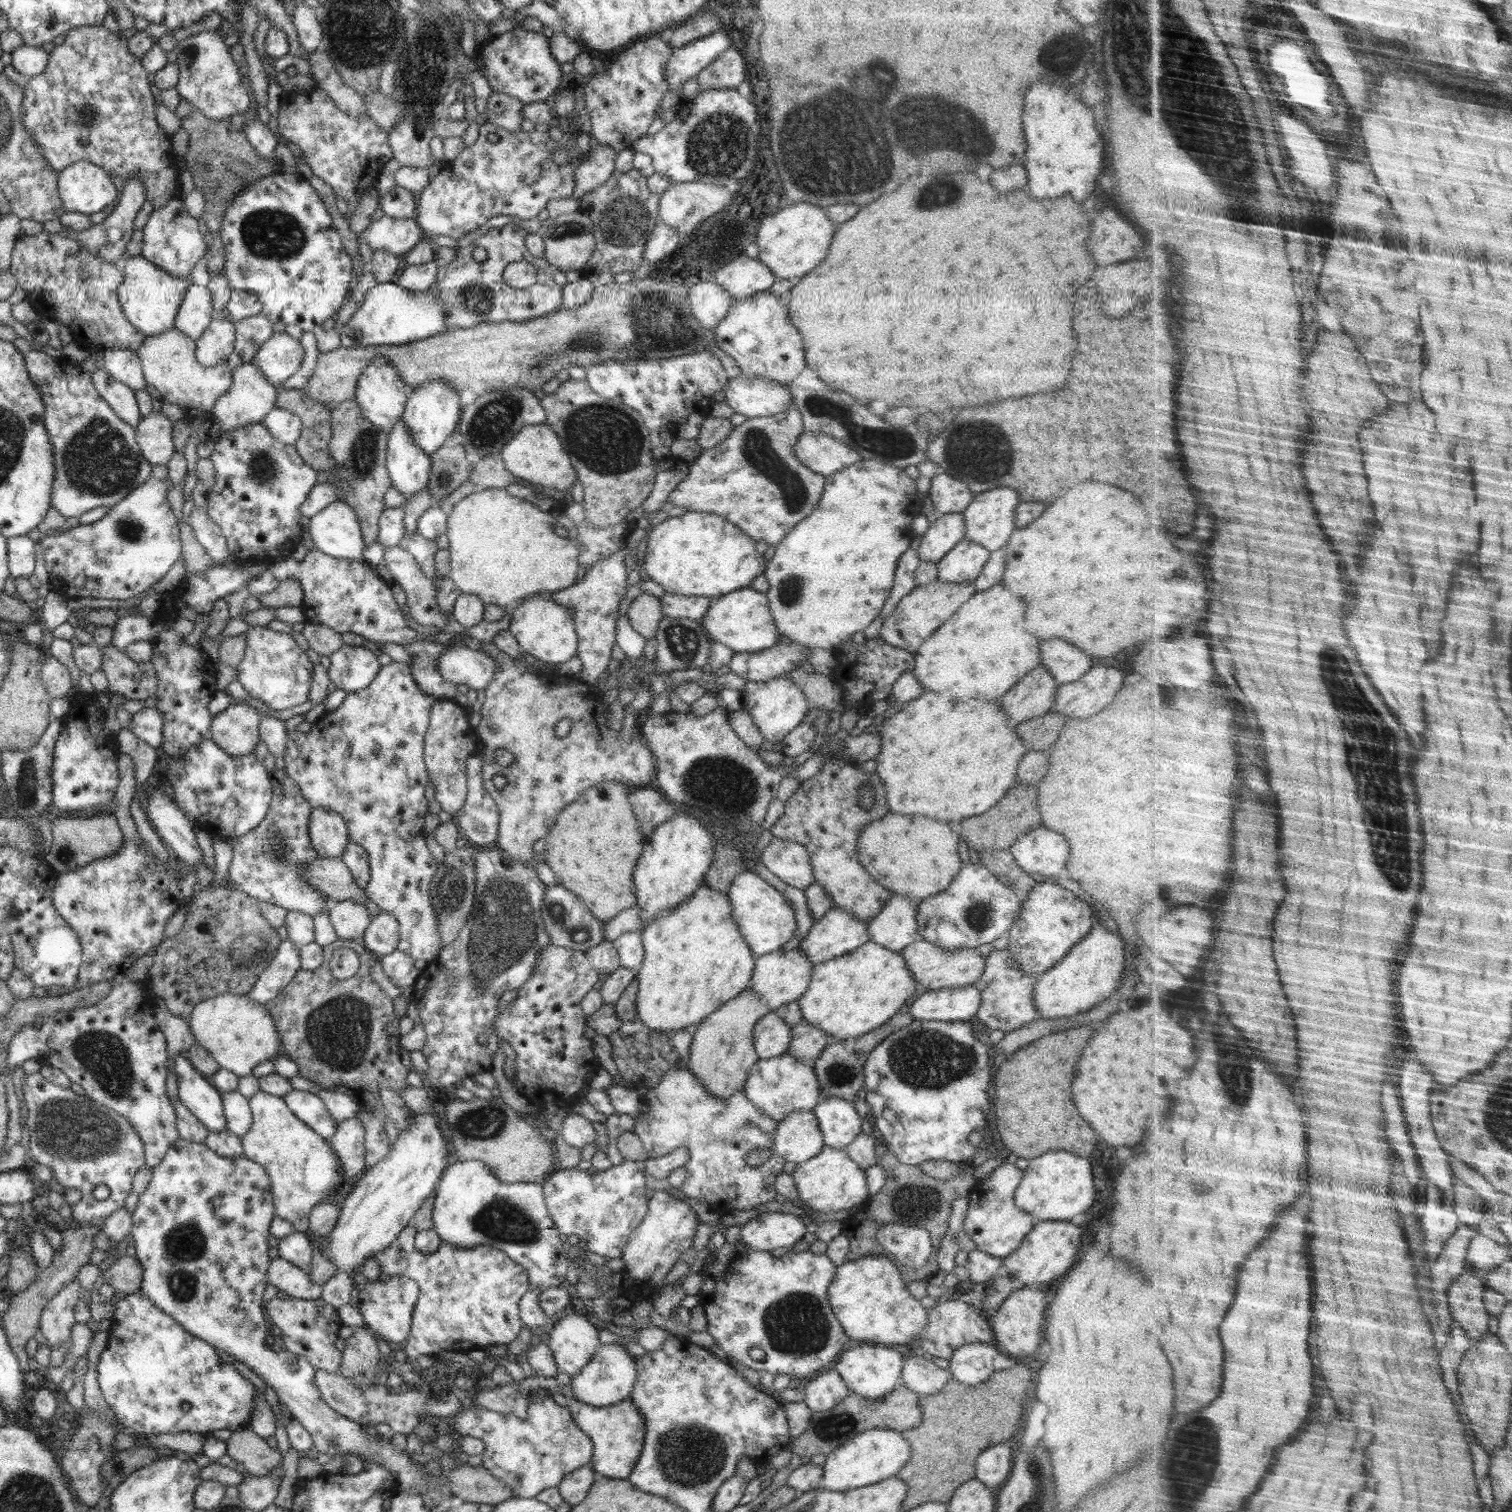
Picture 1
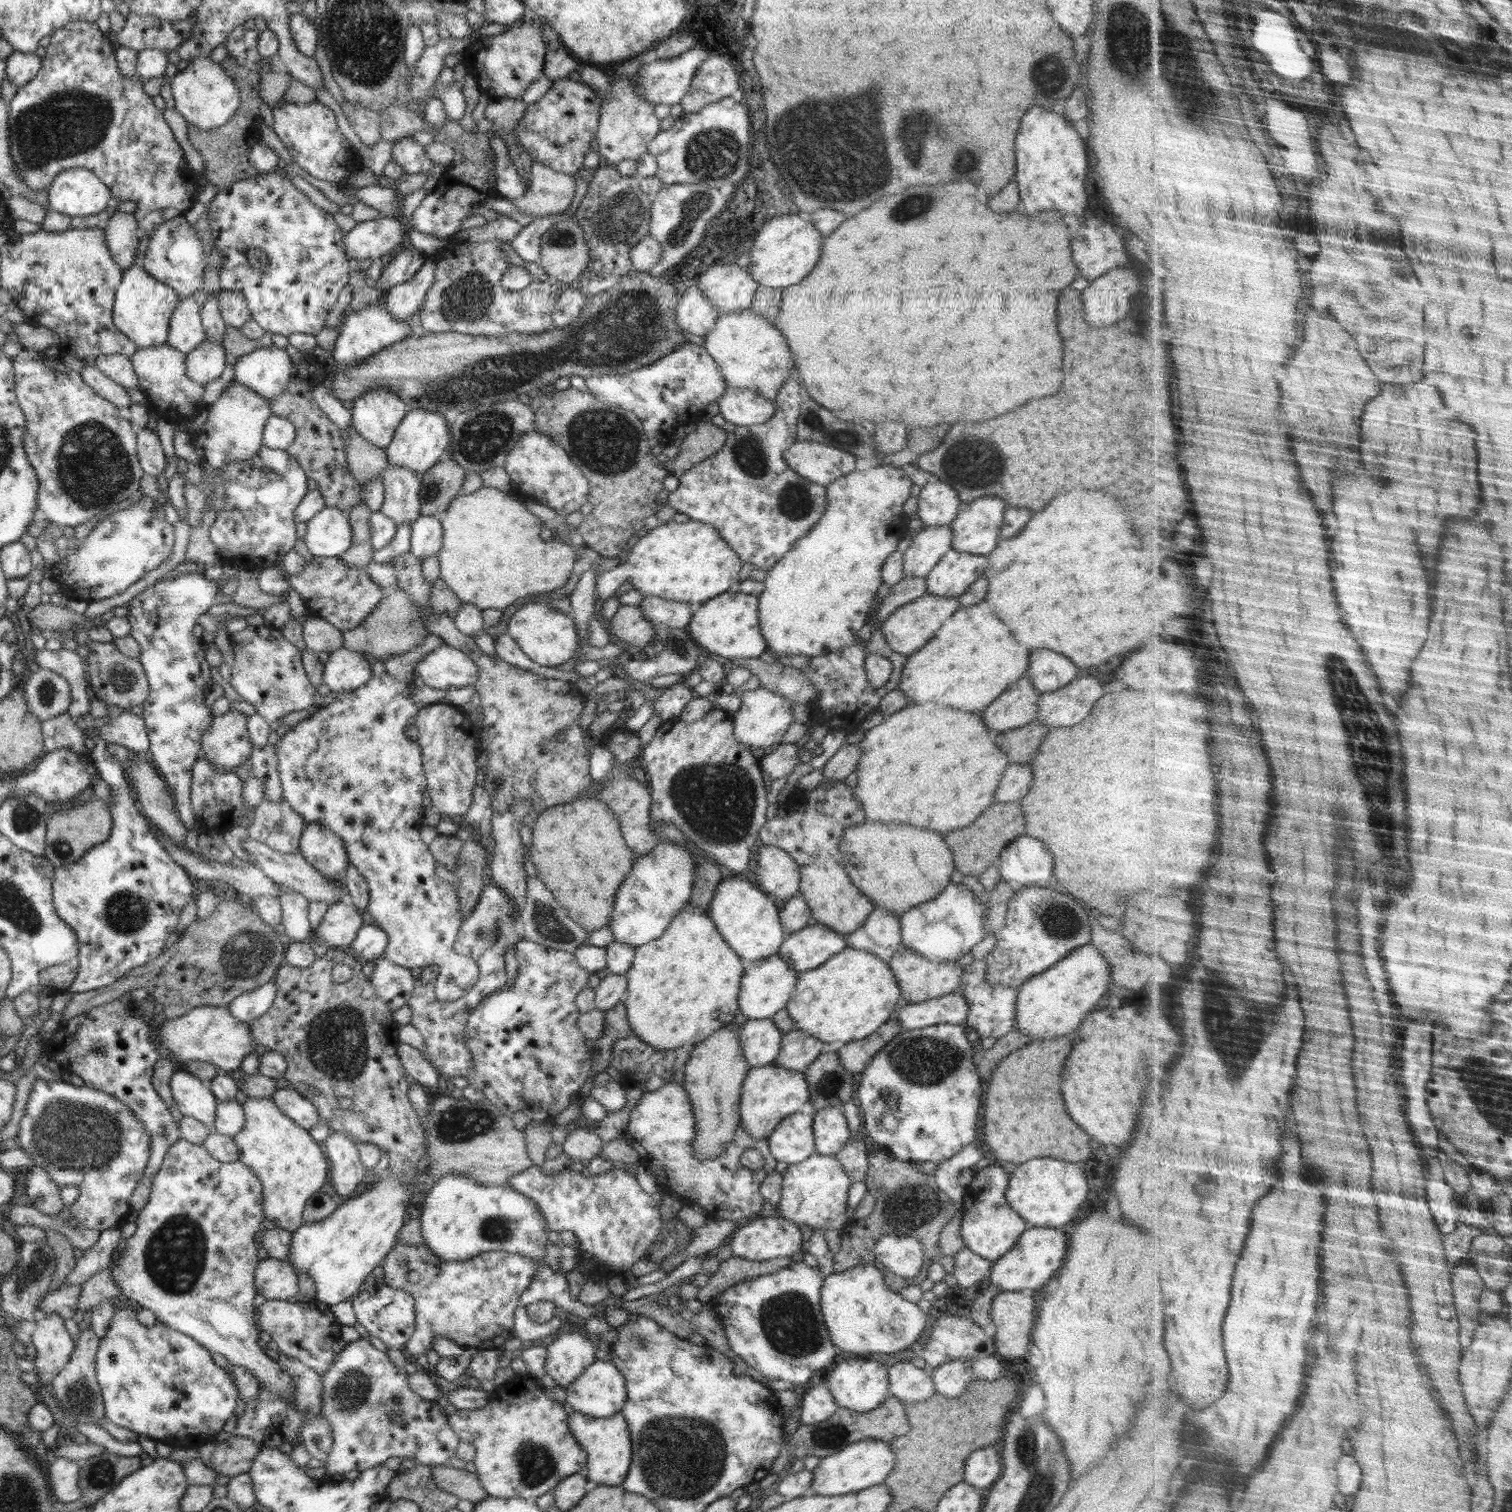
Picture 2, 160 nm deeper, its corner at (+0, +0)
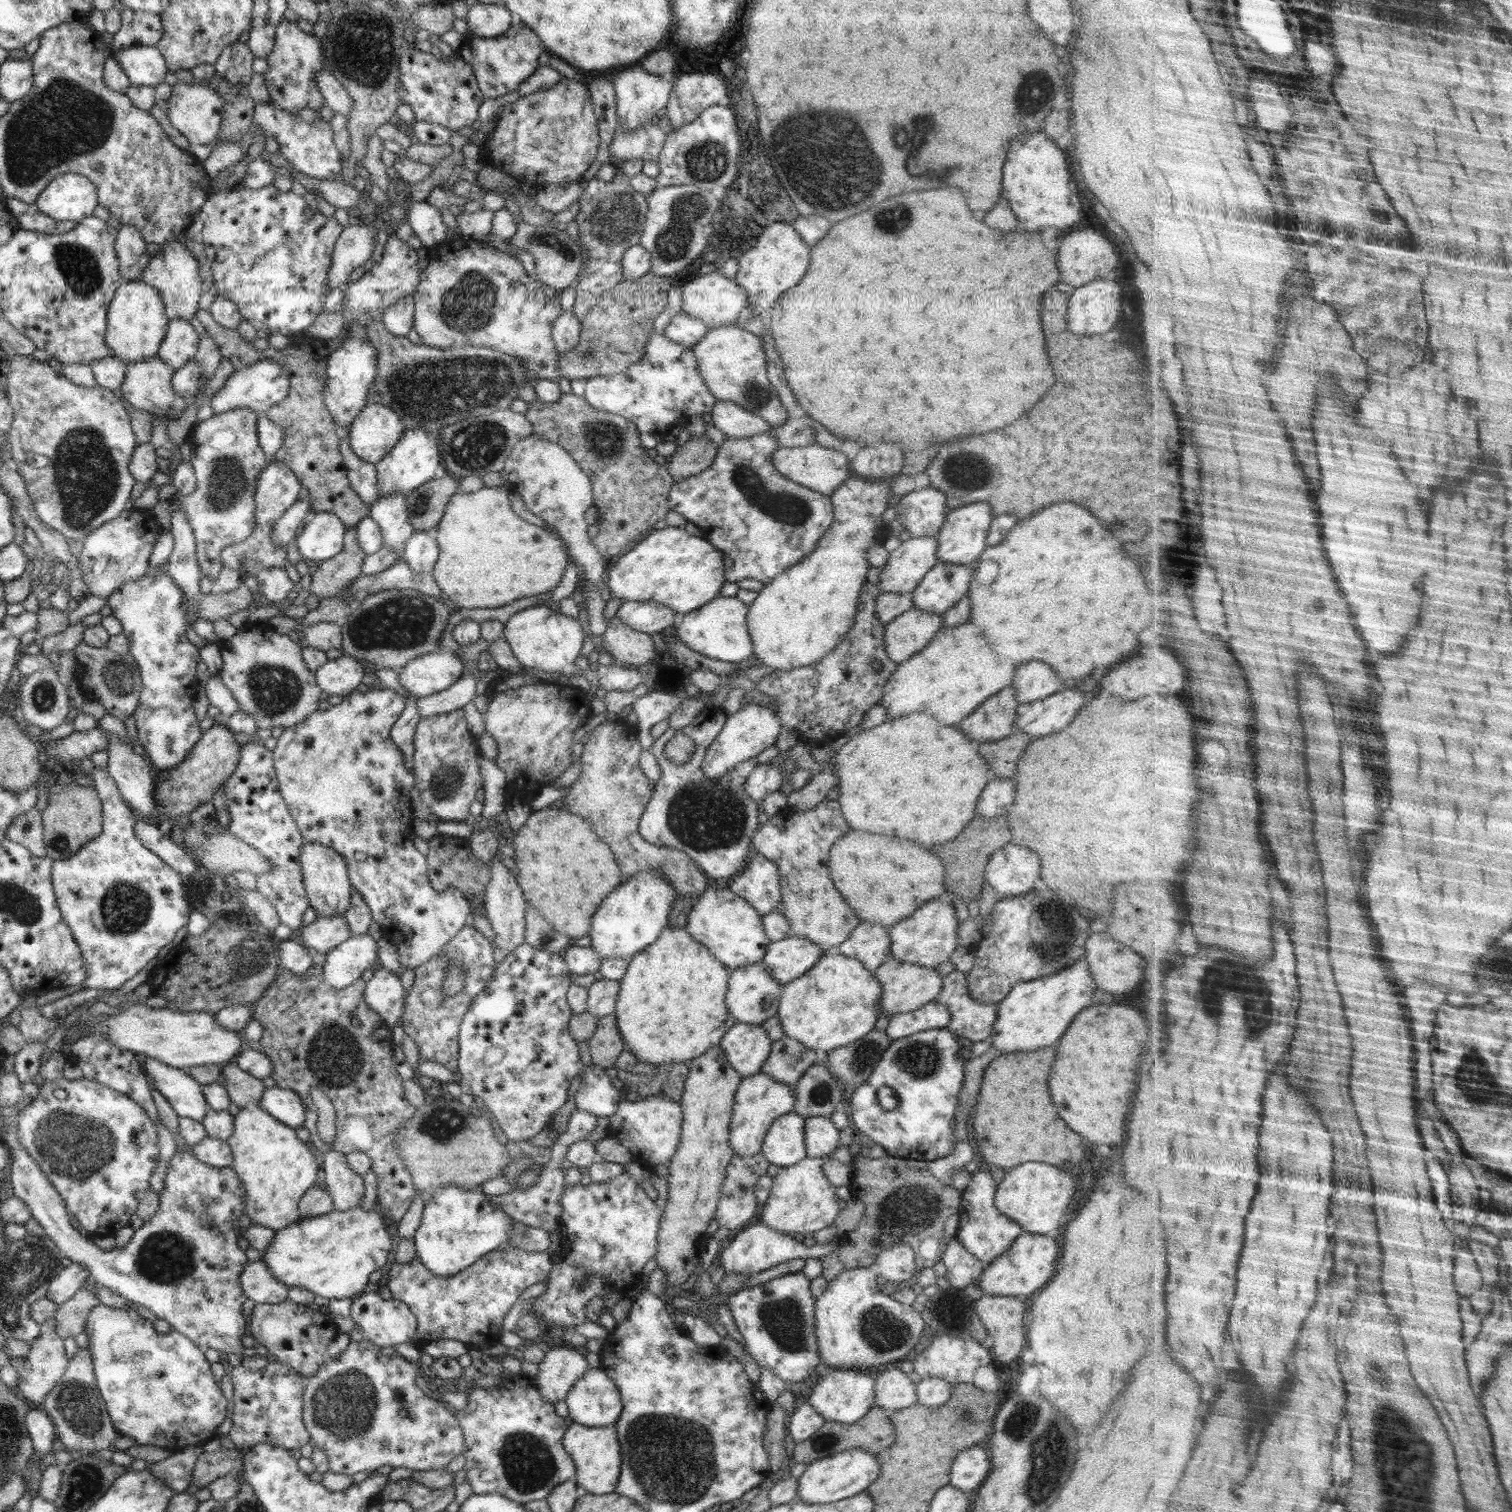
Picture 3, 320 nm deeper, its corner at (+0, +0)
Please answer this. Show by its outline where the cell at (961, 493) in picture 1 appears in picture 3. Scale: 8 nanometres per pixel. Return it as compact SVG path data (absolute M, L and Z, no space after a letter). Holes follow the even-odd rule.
M938 489L910 491L896 506L901 524L912 538L937 535L951 510L946 506L945 493Z

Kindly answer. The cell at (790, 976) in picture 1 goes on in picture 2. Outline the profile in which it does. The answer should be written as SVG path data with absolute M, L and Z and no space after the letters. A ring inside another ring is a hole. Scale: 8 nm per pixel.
M773 954L747 963L744 966L743 975L738 993L737 1005L739 1012L750 1019L772 1019L774 1014L787 1005L797 981L797 973L778 954Z

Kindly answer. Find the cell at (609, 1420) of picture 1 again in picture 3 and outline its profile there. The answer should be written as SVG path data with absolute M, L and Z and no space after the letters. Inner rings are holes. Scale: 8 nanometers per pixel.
M570 1422L563 1436L563 1447L576 1465L575 1483L582 1493L606 1494L616 1490L620 1476L622 1457L620 1443L614 1425L582 1426Z

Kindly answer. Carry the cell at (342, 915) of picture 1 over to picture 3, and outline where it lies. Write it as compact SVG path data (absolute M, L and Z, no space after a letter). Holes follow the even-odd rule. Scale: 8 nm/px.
M342 914L320 917L309 926L302 927L295 937L314 953L327 954L329 950L350 939L352 932Z

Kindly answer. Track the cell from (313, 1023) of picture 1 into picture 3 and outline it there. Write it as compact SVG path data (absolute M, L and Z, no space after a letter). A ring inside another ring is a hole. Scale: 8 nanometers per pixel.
M323 965L309 968L304 974L295 975L281 968L273 983L254 1004L253 1017L264 1029L263 1035L256 1041L263 1052L272 1061L271 1077L276 1087L296 1091L305 1106L303 1127L308 1129L308 1144L319 1157L330 1150L339 1150L350 1154L353 1150L365 1152L372 1158L372 1172L376 1174L375 1211L383 1215L385 1225L395 1228L402 1220L403 1214L415 1199L415 1186L412 1175L405 1167L407 1164L399 1155L395 1136L397 1130L409 1118L414 1116L417 1107L403 1095L403 1078L393 1066L394 1043L392 1028L375 1011L364 998L366 981L357 978L350 986L336 990L324 982ZM311 1088L321 1090L335 1108L337 1131L332 1144L326 1144L317 1133L317 1106L311 1102Z

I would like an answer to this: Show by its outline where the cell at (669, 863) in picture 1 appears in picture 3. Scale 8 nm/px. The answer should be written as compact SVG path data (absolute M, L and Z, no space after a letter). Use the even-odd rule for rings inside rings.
M637 872L634 876L622 881L600 904L592 916L592 928L587 936L591 938L591 947L599 954L601 959L620 957L630 959L650 946L668 927L672 905L678 898L673 886L661 874L651 872Z

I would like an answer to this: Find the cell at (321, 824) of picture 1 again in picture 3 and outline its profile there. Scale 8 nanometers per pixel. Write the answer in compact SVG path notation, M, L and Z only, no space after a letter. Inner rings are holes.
M306 842L300 851L299 862L309 906L316 911L318 918L343 915L349 907L353 891L348 876L348 864L344 861L344 857L318 842Z

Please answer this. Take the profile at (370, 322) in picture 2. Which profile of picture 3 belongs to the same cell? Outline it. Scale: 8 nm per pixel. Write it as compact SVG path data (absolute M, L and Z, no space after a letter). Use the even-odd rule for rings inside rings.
M350 333L343 334L340 348L330 354L326 374L328 380L324 388L324 404L332 415L333 421L342 429L349 426L358 413L367 405L367 395L376 375L378 351L374 349L372 341L354 338Z

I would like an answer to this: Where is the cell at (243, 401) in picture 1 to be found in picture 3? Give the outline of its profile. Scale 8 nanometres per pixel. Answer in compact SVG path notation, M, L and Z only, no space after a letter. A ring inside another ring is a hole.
M245 406L198 422L189 439L192 448L189 462L197 484L195 491L188 496L177 492L169 499L170 512L179 508L186 513L195 536L195 557L200 572L213 582L223 567L221 552L236 542L242 542L254 530L257 478L267 465L266 455L258 441L257 416L258 412Z

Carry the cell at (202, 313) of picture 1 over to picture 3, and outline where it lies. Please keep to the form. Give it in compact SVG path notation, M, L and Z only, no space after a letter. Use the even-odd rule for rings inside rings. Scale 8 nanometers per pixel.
M172 319L156 356L176 371L198 353L199 342L199 336L190 321Z

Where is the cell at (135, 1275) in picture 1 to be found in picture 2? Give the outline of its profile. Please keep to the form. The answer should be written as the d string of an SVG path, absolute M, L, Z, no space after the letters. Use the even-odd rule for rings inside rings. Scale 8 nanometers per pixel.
M120 1251L113 1252L113 1264L104 1271L94 1274L86 1283L82 1285L82 1294L80 1294L80 1302L78 1302L78 1310L76 1316L73 1317L76 1322L82 1324L84 1315L91 1311L94 1306L104 1301L109 1301L121 1294L120 1287L116 1285L114 1277L112 1277L112 1267L118 1262Z

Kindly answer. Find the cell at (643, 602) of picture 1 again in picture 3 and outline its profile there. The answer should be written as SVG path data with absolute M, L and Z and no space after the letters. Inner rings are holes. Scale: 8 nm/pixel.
M617 616L612 617L607 623L607 629L598 641L601 648L614 659L632 667L655 661L656 654L651 635L626 626Z

